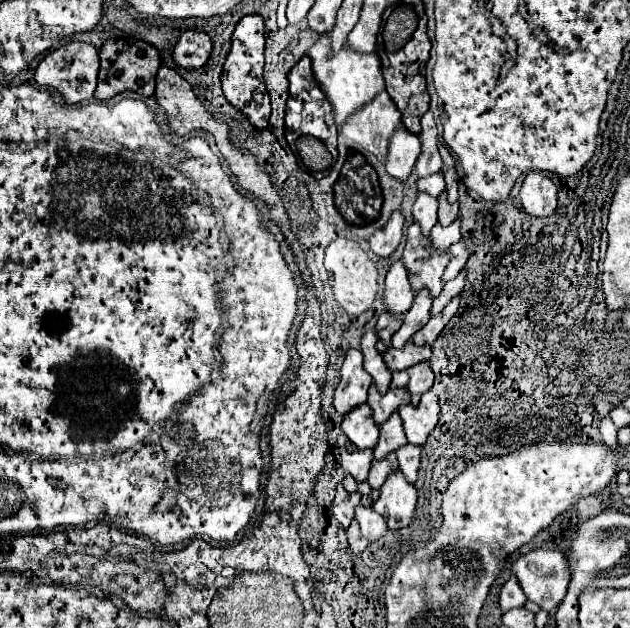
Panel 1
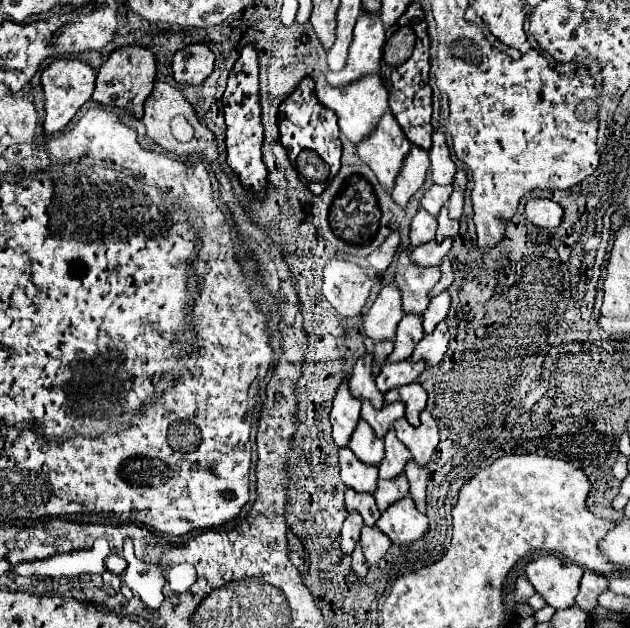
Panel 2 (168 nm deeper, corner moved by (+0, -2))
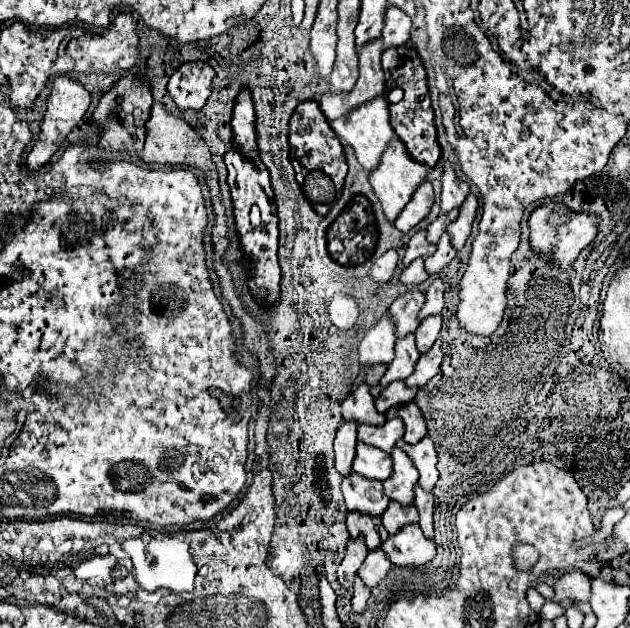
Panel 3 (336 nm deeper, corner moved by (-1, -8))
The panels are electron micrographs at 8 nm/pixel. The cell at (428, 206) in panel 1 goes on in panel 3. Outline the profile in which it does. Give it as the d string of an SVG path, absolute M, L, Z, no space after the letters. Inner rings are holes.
M420 229L408 243L408 249L406 249L406 255L404 255L404 265L408 265L410 261L414 261L416 257L428 257L436 251L436 245L428 243L426 239L426 231Z

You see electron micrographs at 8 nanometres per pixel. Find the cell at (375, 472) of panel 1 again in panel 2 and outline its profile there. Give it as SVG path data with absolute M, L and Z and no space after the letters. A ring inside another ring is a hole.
M399 475L397 479L391 479L391 481L379 479L379 487L375 491L375 501L377 501L379 511L381 513L387 511L397 499L403 499L403 495L407 493L409 493L409 483L405 475Z

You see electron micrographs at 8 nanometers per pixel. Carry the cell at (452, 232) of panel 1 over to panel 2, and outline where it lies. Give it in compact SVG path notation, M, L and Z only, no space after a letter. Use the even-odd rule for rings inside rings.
M445 239L443 243L429 241L425 245L411 249L411 263L419 267L439 267L449 249L451 249L451 239Z

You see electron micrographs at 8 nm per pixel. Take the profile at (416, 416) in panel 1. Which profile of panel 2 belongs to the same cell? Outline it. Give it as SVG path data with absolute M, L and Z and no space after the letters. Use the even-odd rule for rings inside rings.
M429 411L421 413L421 425L419 427L411 427L405 419L399 419L393 425L397 439L411 451L413 461L419 467L425 467L431 461L431 455L435 451L435 445L439 445L439 431L437 431L437 423L431 417Z

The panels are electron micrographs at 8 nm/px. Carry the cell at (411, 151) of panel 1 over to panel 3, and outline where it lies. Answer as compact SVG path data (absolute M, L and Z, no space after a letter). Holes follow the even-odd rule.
M424 179L418 189L414 191L412 199L408 201L408 205L402 209L402 213L398 215L398 219L394 221L394 225L402 231L402 233L408 233L414 225L418 225L428 213L430 213L430 207L434 203L434 191L432 191L432 185L428 179Z

